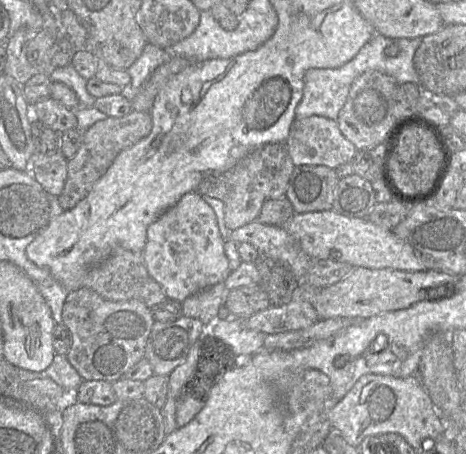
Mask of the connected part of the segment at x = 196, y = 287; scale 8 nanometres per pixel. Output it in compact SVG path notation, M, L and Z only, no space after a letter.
M196 192L185 193L179 201L160 215L147 228L147 242L142 256L149 277L161 285L166 297L182 302L187 297L224 282L230 273L229 261L224 252L224 241L220 235L213 209Z

